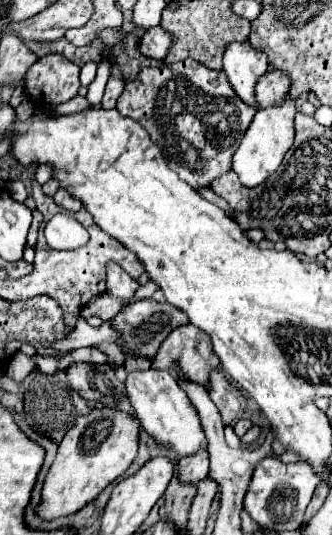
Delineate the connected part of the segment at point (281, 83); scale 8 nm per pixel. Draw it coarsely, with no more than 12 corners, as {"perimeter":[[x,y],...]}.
{"perimeter":[[281,70],[267,72],[255,86],[259,108],[281,104],[291,78]]}

